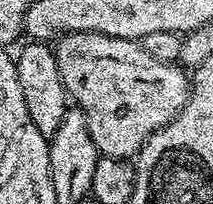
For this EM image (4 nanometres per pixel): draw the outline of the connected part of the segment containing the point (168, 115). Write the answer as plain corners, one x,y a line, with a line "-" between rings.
67,33
56,38
55,52
61,84
85,112
87,131
91,131
91,139
95,139
95,147
102,157
132,158
140,153
146,139
172,121
189,98
190,74
180,64
155,59
155,55
141,46
140,40
128,41
103,33

